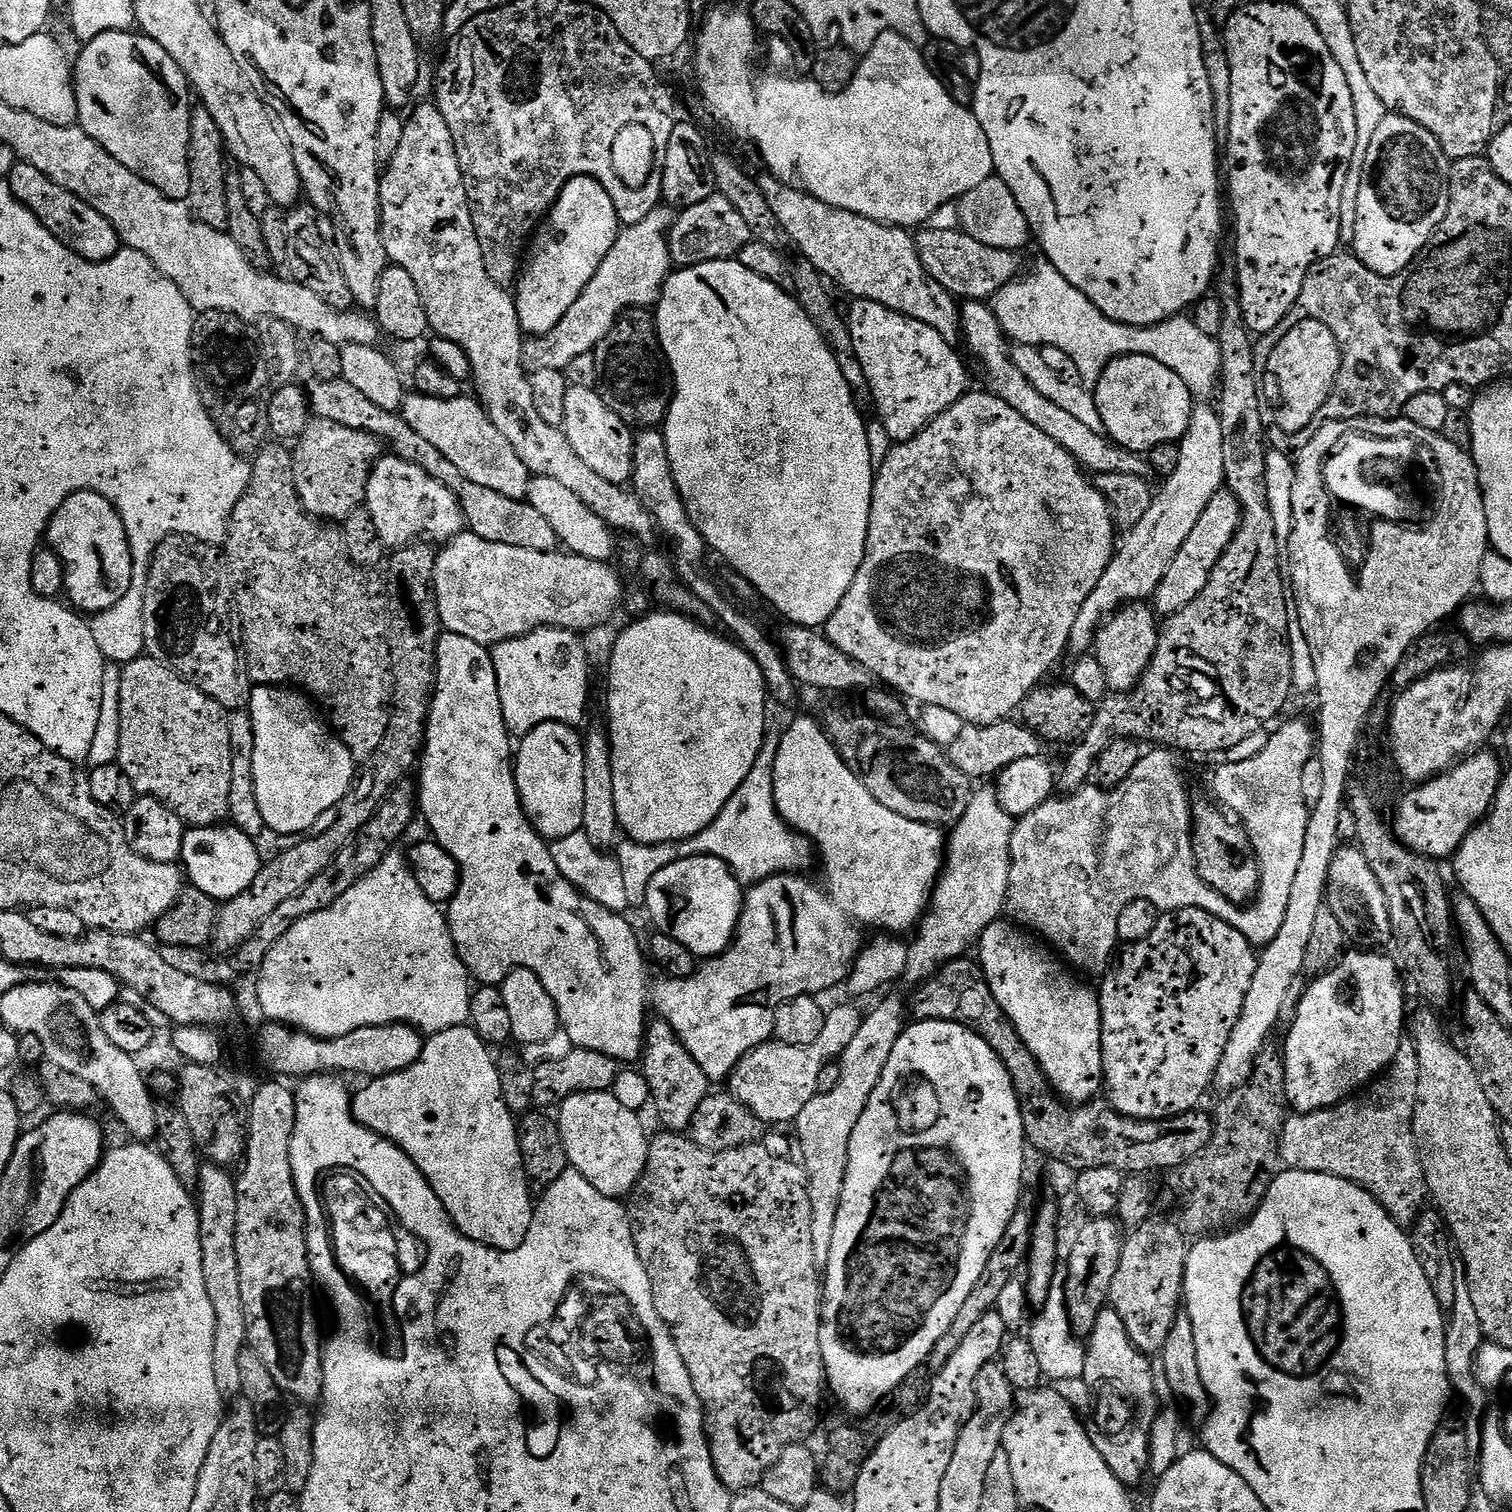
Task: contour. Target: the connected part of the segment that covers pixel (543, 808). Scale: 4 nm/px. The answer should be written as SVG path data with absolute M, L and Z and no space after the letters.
M542 722L519 741L514 752L516 785L520 804L539 836L549 842L581 831L584 773L584 736L573 725Z

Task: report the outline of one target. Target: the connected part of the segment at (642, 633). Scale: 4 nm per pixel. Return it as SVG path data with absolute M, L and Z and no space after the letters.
M663 610L641 615L620 637L612 648L612 657L608 660L608 741L612 744L612 769L614 770L614 810L618 810L620 831L625 837L639 844L678 844L690 840L718 818L718 814L730 802L730 798L746 782L746 774L754 770L754 762L764 745L768 728L768 706L770 697L764 684L762 670L744 648L735 639L719 636L711 632L699 620L693 620L682 612Z

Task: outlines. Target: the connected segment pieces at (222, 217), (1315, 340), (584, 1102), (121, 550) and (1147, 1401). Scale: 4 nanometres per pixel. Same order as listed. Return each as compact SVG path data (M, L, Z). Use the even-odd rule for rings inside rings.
M203 106L193 107L190 118L190 194L187 205L198 220L219 232L228 226L228 199L226 198L226 178L230 171L230 160L224 147L224 135L218 130L218 122Z
M1303 320L1290 330L1286 330L1282 342L1266 357L1268 372L1276 383L1276 392L1280 395L1280 405L1276 408L1274 422L1282 426L1286 433L1306 430L1314 422L1314 414L1326 406L1326 398L1336 385L1340 369L1340 347L1338 338L1320 320Z
M611 1091L574 1094L558 1105L558 1112L562 1146L566 1146L569 1165L582 1174L598 1194L627 1197L648 1165L650 1136L644 1133L641 1117L621 1106Z
M75 492L58 506L50 518L46 533L47 547L58 554L64 567L64 592L67 603L84 614L110 610L114 602L130 590L133 545L126 534L124 519L102 494Z
M1105 1306L1102 1314L1098 1314L1098 1322L1094 1322L1094 1330L1086 1337L1086 1355L1082 1365L1082 1375L1092 1391L1094 1417L1100 1427L1100 1433L1095 1433L1094 1439L1102 1458L1114 1470L1116 1477L1125 1486L1133 1486L1145 1475L1149 1475L1151 1462L1152 1426L1158 1416L1158 1403L1152 1381L1153 1361L1136 1347L1128 1328L1118 1318L1118 1314L1110 1307Z

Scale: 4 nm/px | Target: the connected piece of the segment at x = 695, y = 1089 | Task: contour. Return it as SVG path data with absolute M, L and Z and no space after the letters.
M653 1019L647 1025L644 1034L644 1050L642 1053L642 1071L650 1086L651 1107L656 1107L656 1116L660 1119L660 1128L677 1134L684 1134L691 1129L692 1119L702 1106L710 1091L708 1075L694 1062L694 1054L686 1050L682 1038L665 1020Z

